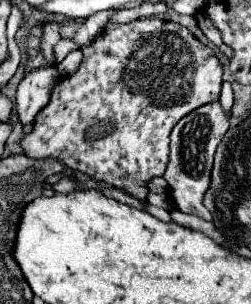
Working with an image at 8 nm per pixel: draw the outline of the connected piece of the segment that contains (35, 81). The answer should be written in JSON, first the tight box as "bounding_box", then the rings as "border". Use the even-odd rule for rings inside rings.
{"bounding_box":[16,67,58,125],"border":[[[40,67],[32,69],[24,75],[16,91],[16,113],[22,125],[30,125],[36,113],[48,103],[54,81],[58,81],[56,67]]]}

